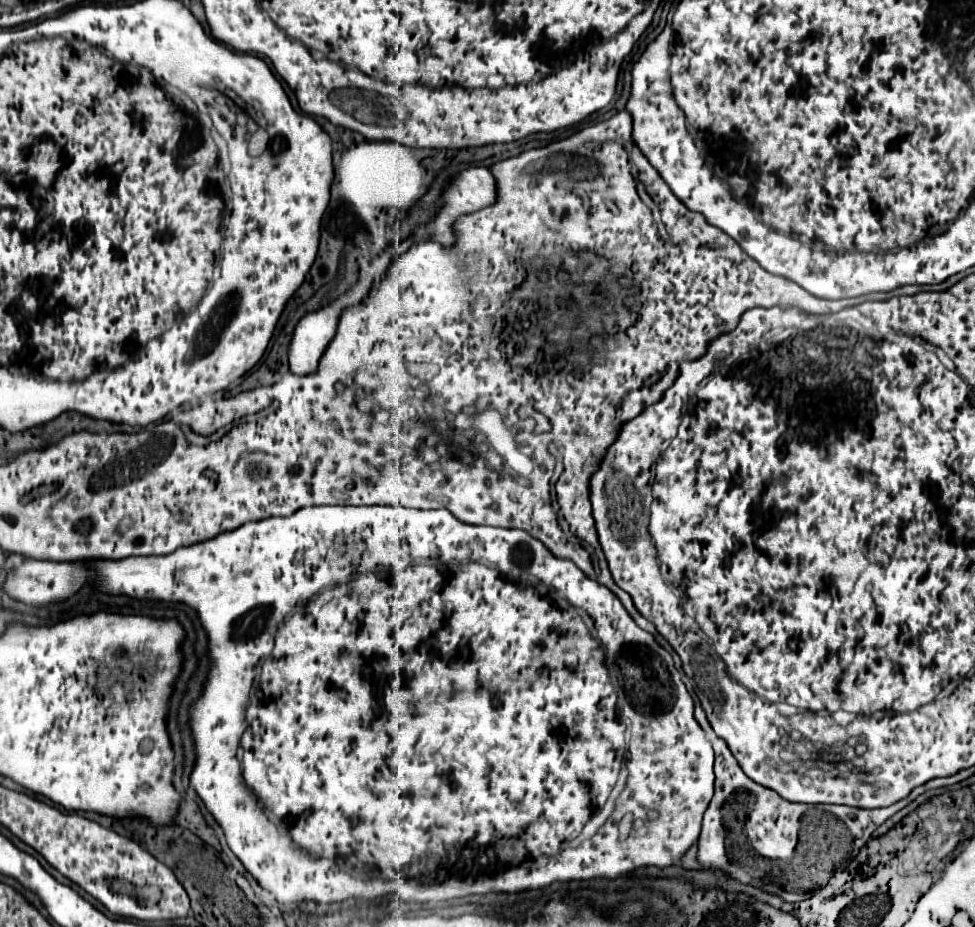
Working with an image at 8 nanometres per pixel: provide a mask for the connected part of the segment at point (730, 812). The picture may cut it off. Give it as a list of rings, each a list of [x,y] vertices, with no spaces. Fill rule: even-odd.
[[[696,702],[696,720],[704,728],[706,736],[712,742],[716,764],[716,792],[714,798],[704,814],[702,820],[702,834],[698,840],[698,864],[702,870],[714,868],[722,870],[728,878],[734,878],[740,884],[752,884],[762,886],[766,878],[772,880],[774,888],[762,888],[764,892],[782,898],[784,902],[800,902],[810,898],[820,886],[824,886],[832,872],[846,860],[854,850],[858,852],[872,832],[888,820],[894,812],[902,810],[906,804],[910,804],[920,792],[928,788],[930,782],[918,786],[908,794],[908,798],[886,806],[886,808],[874,808],[874,810],[862,810],[852,806],[830,806],[830,804],[818,804],[818,806],[806,806],[800,802],[786,802],[780,798],[780,794],[774,794],[774,790],[766,786],[758,786],[754,780],[746,778],[738,762],[732,758],[726,742],[718,738],[706,720],[706,714],[702,706]],[[732,822],[742,822],[744,842],[750,844],[752,856],[746,860],[736,858],[738,850],[738,832],[732,830]]]

